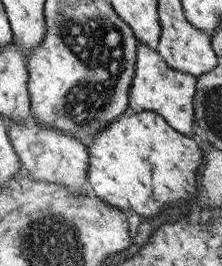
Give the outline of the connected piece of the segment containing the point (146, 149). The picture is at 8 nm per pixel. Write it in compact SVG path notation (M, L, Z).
M127 110L121 118L109 122L109 126L93 138L93 144L87 146L87 184L93 196L101 198L103 202L119 208L121 212L131 210L139 214L141 218L151 218L157 212L165 210L171 202L175 204L189 204L193 200L193 194L197 198L197 186L195 186L195 174L197 166L201 164L201 152L197 148L197 142L191 140L191 136L183 136L175 128L167 124L165 118L159 114L145 110L145 112L131 112Z

